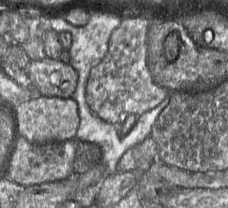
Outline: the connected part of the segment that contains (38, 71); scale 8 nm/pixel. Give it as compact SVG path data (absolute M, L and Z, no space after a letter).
M48 57L29 61L28 75L36 93L45 97L72 98L78 80L70 64Z

